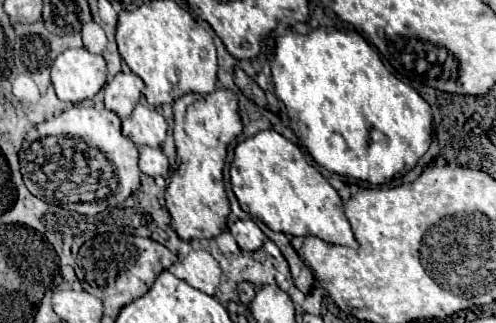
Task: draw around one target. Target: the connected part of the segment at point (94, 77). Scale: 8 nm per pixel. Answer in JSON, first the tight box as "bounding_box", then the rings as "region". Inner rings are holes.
{"bounding_box":[52,49,106,101],"region":[[[68,49],[52,63],[52,85],[62,101],[92,99],[106,83],[106,61],[88,49]]]}

